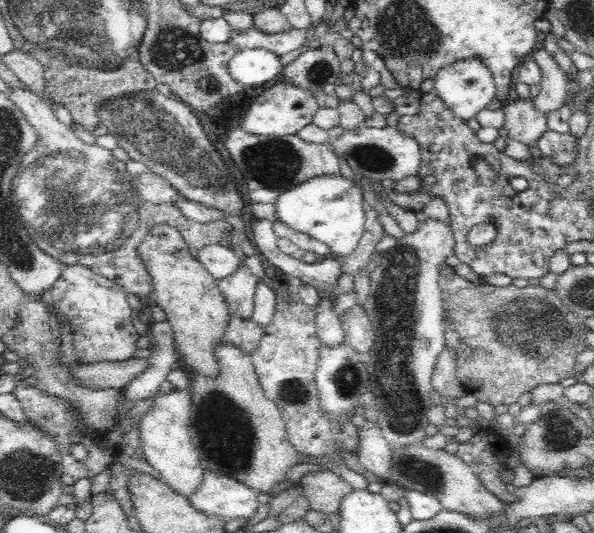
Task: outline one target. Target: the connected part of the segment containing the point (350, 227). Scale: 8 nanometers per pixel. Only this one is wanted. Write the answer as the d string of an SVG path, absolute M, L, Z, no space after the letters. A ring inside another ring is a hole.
M322 174L311 177L277 198L279 222L294 232L305 233L331 247L330 255L340 255L341 259L357 245L365 232L365 207L359 187L341 174Z

